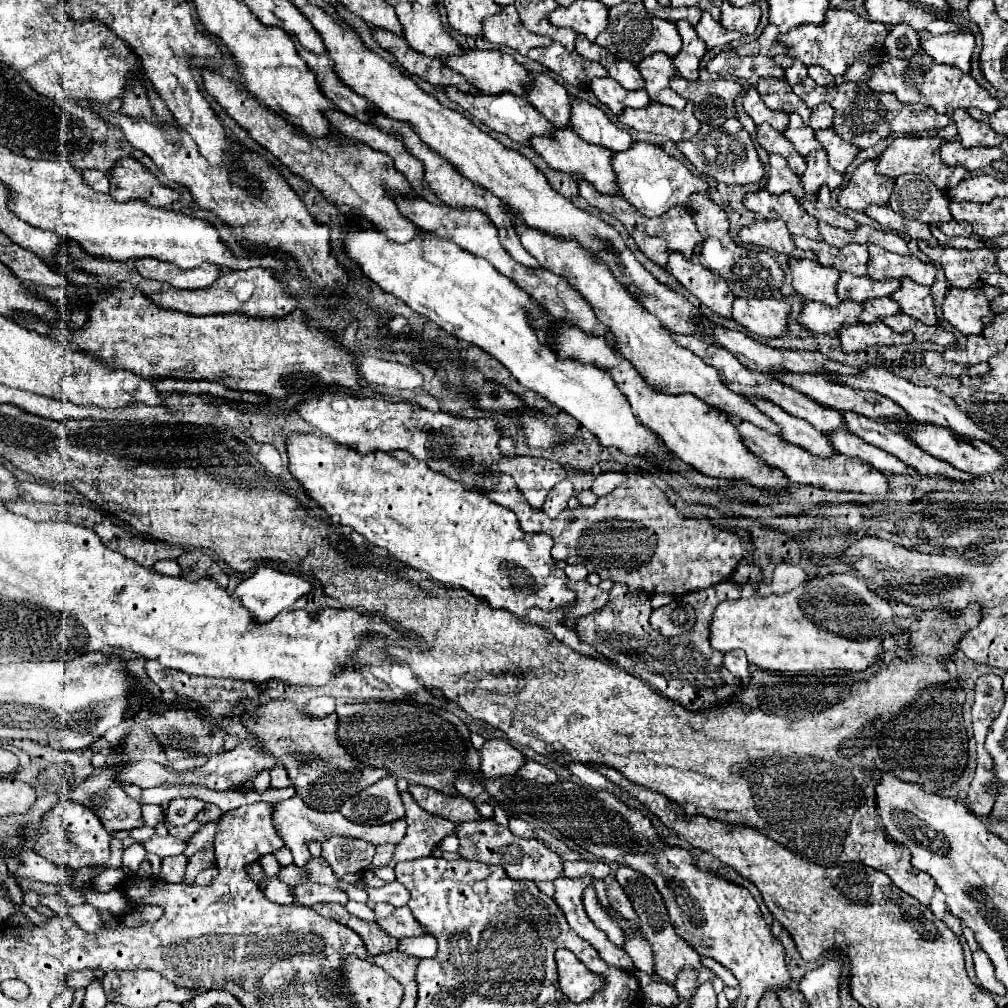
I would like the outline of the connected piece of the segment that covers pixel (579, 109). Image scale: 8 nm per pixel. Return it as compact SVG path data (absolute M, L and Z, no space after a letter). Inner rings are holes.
M572 98L570 124L586 142L606 146L614 152L628 150L632 144L632 136L626 130L616 126L598 106L580 98Z

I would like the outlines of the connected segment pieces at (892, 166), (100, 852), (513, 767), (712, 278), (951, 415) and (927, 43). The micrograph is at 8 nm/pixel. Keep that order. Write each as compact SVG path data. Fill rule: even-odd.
M900 136L878 156L876 172L884 174L884 176L892 176L892 178L898 178L908 172L926 174L940 190L950 190L966 178L966 170L960 166L958 168L946 166L940 160L940 144L942 144L942 138L938 138L938 136Z
M64 800L44 816L42 836L36 850L50 862L58 862L62 866L66 864L72 872L80 872L82 868L94 868L102 872L110 860L110 840L112 836L104 832L100 818L90 808L72 800Z
M502 738L486 740L480 752L482 752L480 770L488 778L516 774L528 760L520 750L516 750L508 740L502 740Z
M678 250L668 252L668 272L702 304L722 316L730 316L734 294L728 290L724 278L716 276L712 270L700 264L694 264Z
M874 364L862 366L858 378L856 378L856 376L846 376L846 378L834 376L834 378L840 380L842 384L852 386L852 388L874 390L874 392L878 392L880 396L886 396L886 398L894 400L894 402L900 404L900 406L908 412L908 416L910 416L912 420L916 420L916 422L932 422L932 424L940 424L940 426L946 426L946 428L958 432L960 436L966 436L966 438L978 438L978 440L990 442L994 448L1000 448L1000 442L996 442L992 436L988 436L984 430L980 430L980 428L978 428L978 426L976 426L976 424L974 424L962 410L956 408L956 404L954 404L948 396L940 394L938 390L934 390L934 388L930 388L930 386L916 386L916 384L912 384L910 380L904 380L904 378L892 374L890 370L880 368L880 366L874 366Z
M918 32L920 46L928 52L936 62L950 64L960 68L962 72L970 72L970 58L974 50L974 36L966 32L948 32L948 34L930 34Z

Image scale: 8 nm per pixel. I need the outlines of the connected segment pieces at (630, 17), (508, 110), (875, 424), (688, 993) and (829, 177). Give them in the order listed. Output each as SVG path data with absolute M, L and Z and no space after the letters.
M624 2L608 8L608 28L598 34L596 44L608 48L616 58L628 60L632 64L638 64L644 56L650 56L654 52L664 52L668 56L676 56L680 52L680 34L676 30L676 24L670 20L656 18L646 12L642 2Z
M444 88L444 94L460 104L468 114L472 114L476 120L484 122L490 130L496 130L496 132L502 132L502 134L508 134L514 142L518 144L528 144L530 136L548 136L554 126L544 118L540 116L540 112L536 108L532 108L528 104L528 100L512 94L512 92L502 92L502 94L484 94L484 92L476 92L476 94L470 94L470 92L462 92L458 88Z
M840 412L840 414L842 414L842 420L844 420L844 428L846 428L846 430L850 430L854 436L860 436L860 438L866 440L868 444L878 446L878 448L884 450L884 452L892 452L896 458L900 458L904 464L916 468L920 474L942 474L942 476L952 478L952 480L958 480L958 482L972 480L972 474L964 474L962 470L952 468L948 462L930 456L928 452L924 452L922 448L918 448L912 440L908 440L908 438L904 436L904 432L896 430L894 426L886 426L884 422L878 422L878 420L872 420L872 418L860 416L860 414L856 414L856 412Z
M682 970L682 972L678 974L676 984L674 984L674 990L678 992L680 1000L692 1000L696 988L698 988L698 984L696 984L696 972L692 972L692 970Z
M824 150L810 152L804 160L806 160L806 170L800 176L800 182L806 192L816 194L820 186L828 186L830 190L834 190L842 184L842 174L838 174L834 168L828 166Z

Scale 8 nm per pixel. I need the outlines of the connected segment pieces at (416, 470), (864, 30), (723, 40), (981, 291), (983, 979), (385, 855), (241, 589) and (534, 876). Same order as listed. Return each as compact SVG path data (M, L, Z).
M288 434L286 438L290 472L306 492L330 516L338 516L342 524L354 528L372 544L386 548L390 556L430 574L442 584L468 588L474 596L486 598L492 608L504 608L516 616L524 616L532 608L552 612L576 604L576 594L568 588L568 576L550 556L552 538L548 534L522 532L516 514L492 502L486 494L458 488L454 480L440 476L440 472L432 472L424 462L416 462L416 458L404 450L360 456L352 452L352 448L344 448L334 440L314 434Z
M828 6L826 18L822 24L802 24L792 28L792 32L778 34L776 42L788 46L788 56L798 58L806 66L818 64L826 68L830 74L844 74L848 66L852 66L858 58L874 58L884 52L884 40L888 36L888 26L880 22L866 20L854 12L838 10Z
M704 12L700 22L696 24L696 32L698 36L704 40L704 44L708 48L716 48L716 46L724 46L724 44L730 44L732 40L740 38L740 34L736 30L726 30L722 28L712 16L710 12Z
M984 282L972 284L966 290L948 288L942 304L944 318L962 334L982 332L982 318L992 316L990 300L1000 296L1000 288L986 286Z
M976 950L974 952L974 970L976 970L976 976L978 976L978 982L990 990L990 992L996 992L1000 996L1006 994L1004 986L994 978L994 968L992 968L992 962L988 960L988 956L982 952L982 950Z
M382 844L382 846L376 846L376 856L372 860L372 864L376 866L384 866L392 860L392 852L394 852L394 846L392 844Z
M260 566L248 580L236 586L234 598L238 598L256 620L268 622L312 590L314 586L298 574L282 574L274 568Z
M482 818L478 822L464 822L456 826L456 836L460 840L462 858L502 866L506 874L514 880L554 880L562 876L562 860L554 852L550 852L542 842L532 838L518 838L506 826L500 826L494 820Z

